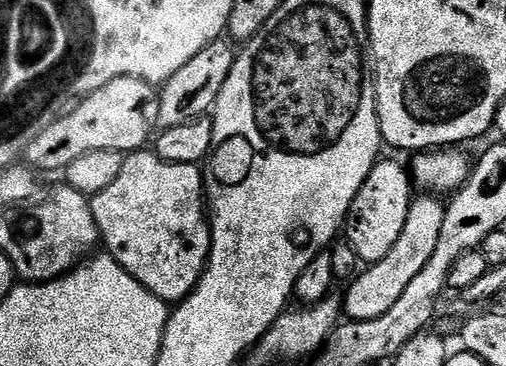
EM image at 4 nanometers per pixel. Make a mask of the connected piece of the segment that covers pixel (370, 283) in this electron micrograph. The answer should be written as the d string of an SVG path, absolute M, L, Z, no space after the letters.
M418 196L411 201L408 220L404 220L404 232L400 232L396 248L392 248L392 252L388 252L384 260L363 269L349 283L350 291L344 294L344 314L349 321L363 322L384 316L384 312L388 312L392 304L400 300L400 295L408 289L408 284L412 284L412 280L416 280L416 276L424 272L424 264L432 260L432 252L436 252L436 244L440 241L446 207L447 203L438 196Z

